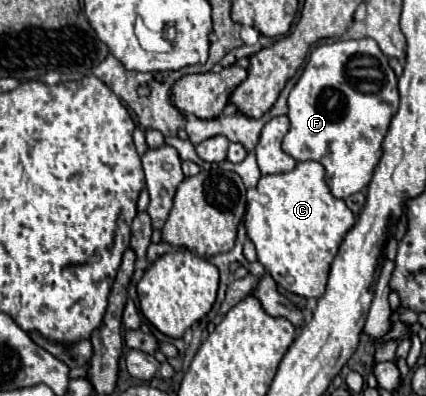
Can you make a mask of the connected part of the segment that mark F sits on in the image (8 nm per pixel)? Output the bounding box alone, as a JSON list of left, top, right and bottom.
[282,38,398,200]

